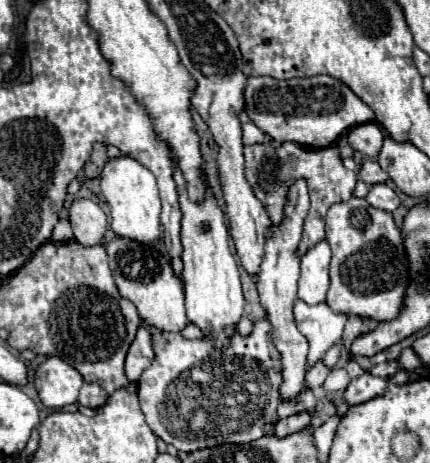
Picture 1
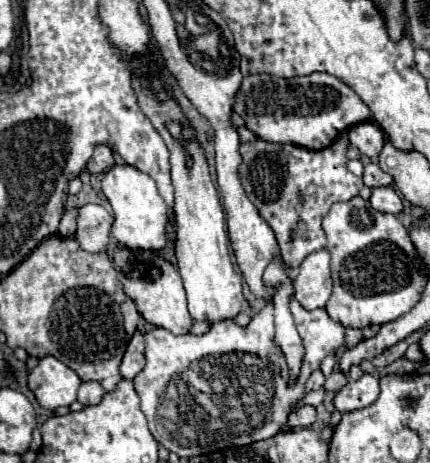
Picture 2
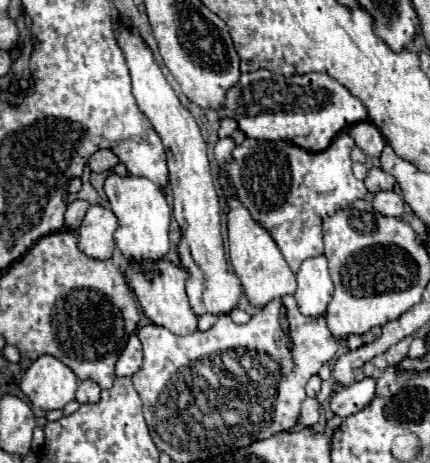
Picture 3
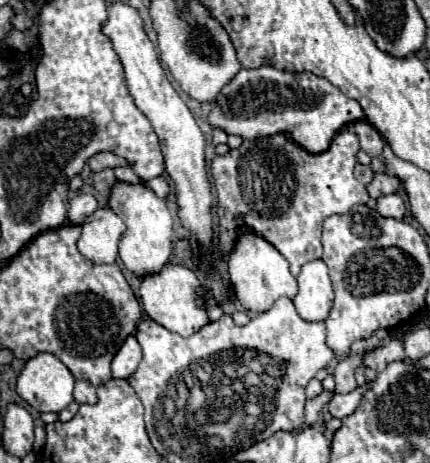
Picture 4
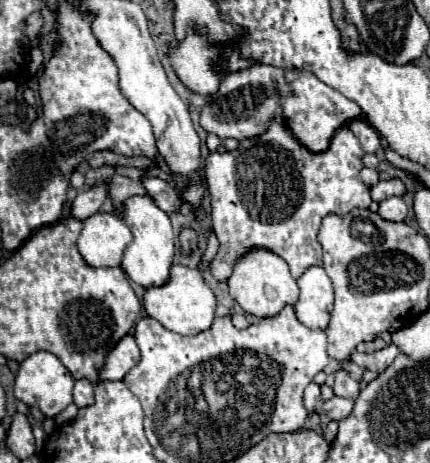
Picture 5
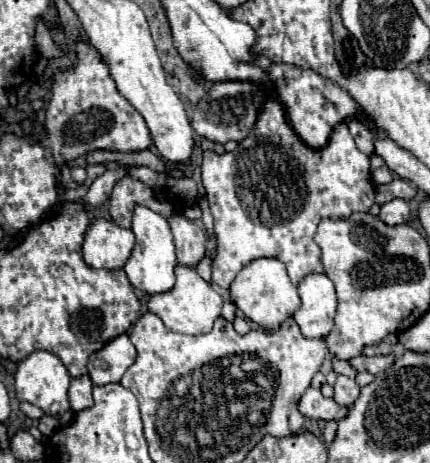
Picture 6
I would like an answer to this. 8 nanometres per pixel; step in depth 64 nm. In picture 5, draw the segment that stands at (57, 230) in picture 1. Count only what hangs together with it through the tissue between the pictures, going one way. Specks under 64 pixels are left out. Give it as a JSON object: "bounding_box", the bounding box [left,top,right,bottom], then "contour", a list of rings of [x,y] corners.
{"bounding_box":[70,184,108,220],"contour":[[[96,184],[92,186],[90,190],[78,194],[72,202],[72,210],[70,214],[76,218],[76,220],[86,220],[88,216],[96,214],[106,198],[106,192],[108,192],[108,186],[106,184]]]}

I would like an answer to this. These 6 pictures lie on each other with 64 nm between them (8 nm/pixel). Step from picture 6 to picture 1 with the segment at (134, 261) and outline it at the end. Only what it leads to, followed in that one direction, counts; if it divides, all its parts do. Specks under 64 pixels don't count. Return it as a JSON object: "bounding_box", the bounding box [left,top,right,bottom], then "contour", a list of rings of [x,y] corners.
{"bounding_box":[100,154,162,242],"contour":[[[120,154],[118,158],[110,158],[104,164],[100,178],[102,178],[100,180],[102,196],[110,206],[110,228],[118,236],[128,236],[140,242],[156,242],[162,236],[160,230],[162,208],[160,208],[160,196],[154,174],[146,166],[142,166],[136,158]]]}

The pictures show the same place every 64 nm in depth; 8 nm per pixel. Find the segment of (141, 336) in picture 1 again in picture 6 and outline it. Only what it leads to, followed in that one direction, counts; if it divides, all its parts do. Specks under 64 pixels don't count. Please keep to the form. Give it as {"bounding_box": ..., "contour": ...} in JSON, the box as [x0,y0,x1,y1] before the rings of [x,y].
{"bounding_box":[88,334,136,384],"contour":[[[128,334],[118,336],[116,340],[112,340],[110,344],[106,344],[100,350],[100,358],[104,358],[104,362],[108,364],[106,368],[96,368],[92,364],[88,364],[90,368],[90,378],[94,384],[110,384],[110,382],[120,382],[120,378],[124,376],[124,372],[134,364],[136,360],[136,348],[130,342]]]}

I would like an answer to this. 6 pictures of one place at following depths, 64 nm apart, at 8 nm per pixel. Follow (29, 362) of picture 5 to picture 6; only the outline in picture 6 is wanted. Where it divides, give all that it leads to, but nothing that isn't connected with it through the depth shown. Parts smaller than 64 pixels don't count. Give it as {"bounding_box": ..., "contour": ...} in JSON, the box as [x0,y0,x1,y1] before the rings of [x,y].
{"bounding_box":[16,350,72,418],"contour":[[[38,350],[38,352],[30,354],[26,360],[22,360],[18,364],[18,370],[16,370],[16,398],[22,400],[22,402],[30,402],[30,404],[38,406],[40,410],[44,410],[44,414],[50,414],[50,416],[58,418],[60,414],[70,410],[70,404],[68,404],[70,380],[72,378],[70,378],[66,366],[60,362],[58,356],[54,356],[52,352],[46,352],[46,350]]]}

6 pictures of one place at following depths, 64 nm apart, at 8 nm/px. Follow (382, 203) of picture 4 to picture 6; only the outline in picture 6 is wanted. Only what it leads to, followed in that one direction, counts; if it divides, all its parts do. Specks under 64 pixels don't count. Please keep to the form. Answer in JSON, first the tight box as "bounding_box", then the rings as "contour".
{"bounding_box":[378,198,410,226],"contour":[[[394,198],[390,202],[386,202],[378,214],[378,218],[390,226],[396,226],[396,224],[406,224],[408,222],[408,216],[410,216],[410,208],[406,204],[406,200],[402,198]]]}

